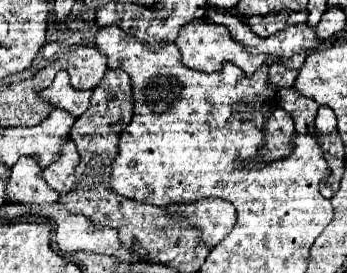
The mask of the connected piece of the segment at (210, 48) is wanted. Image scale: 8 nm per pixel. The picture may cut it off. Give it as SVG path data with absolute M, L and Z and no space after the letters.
M196 19L196 21L190 21L186 25L182 25L180 33L178 33L178 39L176 39L176 45L182 53L182 63L190 69L198 69L198 71L204 71L204 73L212 73L212 71L218 71L222 67L222 61L232 61L234 65L238 65L248 77L252 77L252 73L268 63L272 65L276 61L276 57L272 55L250 55L244 47L240 47L228 33L228 29L224 25L216 25L216 23L210 23L206 19Z

